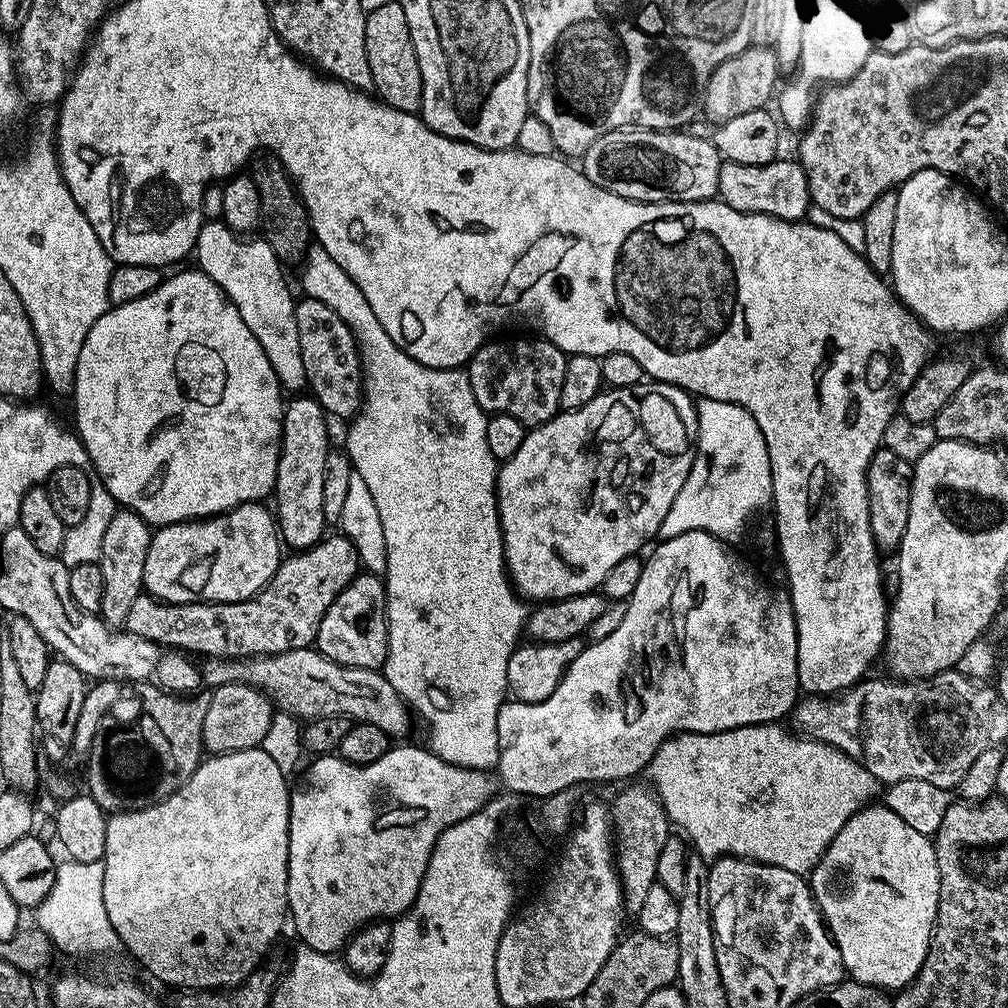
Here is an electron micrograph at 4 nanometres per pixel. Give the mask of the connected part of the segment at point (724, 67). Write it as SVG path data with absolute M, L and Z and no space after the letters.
M749 46L742 54L722 62L712 71L702 88L704 108L715 122L738 118L738 114L750 114L750 110L758 110L769 103L767 100L776 88L776 79L781 76L778 58L771 47Z

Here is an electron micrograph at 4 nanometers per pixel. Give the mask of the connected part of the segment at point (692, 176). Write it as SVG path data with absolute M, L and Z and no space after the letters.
M622 128L619 132L608 132L584 152L582 171L594 186L602 186L602 190L610 190L627 200L640 200L644 204L665 204L668 200L711 200L718 193L718 170L722 163L720 151L711 139L703 140L700 136L688 134L684 130L651 132L649 128Z

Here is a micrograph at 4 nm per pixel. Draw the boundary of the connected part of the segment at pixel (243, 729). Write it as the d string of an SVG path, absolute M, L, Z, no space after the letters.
M223 684L211 689L206 706L206 722L202 722L202 740L205 753L221 756L238 750L261 747L266 732L270 728L274 705L258 688L251 688L249 684Z

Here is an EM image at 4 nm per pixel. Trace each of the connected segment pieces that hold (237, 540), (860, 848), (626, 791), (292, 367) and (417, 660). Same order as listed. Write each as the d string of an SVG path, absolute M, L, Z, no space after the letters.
M263 503L240 504L228 512L221 512L219 516L209 516L202 520L183 520L181 524L165 524L157 527L152 534L150 550L146 554L146 570L144 571L143 591L147 595L160 601L161 604L237 604L258 595L263 588L274 578L282 559L282 541L276 523L276 517L271 507L263 508Z
M865 806L857 810L846 822L846 826L842 826L842 830L838 830L838 834L830 842L830 846L824 851L822 858L810 873L812 895L815 896L816 904L820 908L820 915L824 917L825 925L842 954L845 973L860 984L872 984L876 988L885 990L903 990L920 973L924 959L928 957L928 948L932 945L932 929L936 926L936 911L940 901L940 871L936 861L936 846L929 837L923 836L913 827L908 826L891 809L885 806L872 807L876 806Z
M640 782L625 783L616 801L610 804L616 872L620 875L620 885L624 891L624 910L628 914L640 913L646 903L646 894L650 894L650 886L658 883L658 857L670 835L670 821L660 801L660 795L651 783L636 783Z
M205 221L196 239L194 257L199 271L206 273L234 302L250 332L262 346L281 387L290 394L301 393L308 383L299 345L296 298L284 276L282 261L262 238L238 235L223 221Z
M319 246L309 247L308 255L303 261L304 273L300 276L300 284L304 287L302 290L304 296L314 298L318 302L326 302L326 306L330 306L330 310L334 310L338 314L338 318L342 318L342 322L346 322L346 326L350 326L350 330L354 334L356 344L360 348L360 362L362 365L362 372L364 377L364 398L362 407L356 413L354 419L347 425L348 428L348 445L346 451L348 459L352 461L354 472L362 476L362 481L365 482L369 488L372 498L374 498L374 506L378 506L378 514L381 515L382 529L385 534L386 546L388 547L388 568L386 573L386 611L388 614L388 658L384 662L383 674L390 682L390 686L394 686L396 693L404 699L404 703L408 705L409 709L417 717L424 719L424 724L429 728L428 741L426 747L428 751L432 752L438 758L442 758L448 764L457 764L463 768L478 768L481 770L492 770L499 765L500 762L500 734L498 725L500 723L500 710L505 703L505 694L509 691L507 682L507 663L510 662L511 654L517 648L518 641L522 633L525 631L528 622L528 613L530 611L529 605L525 603L519 592L512 587L511 580L508 579L508 568L504 564L504 538L502 530L500 529L500 515L498 514L498 506L496 505L496 473L498 471L498 462L494 458L494 454L490 454L490 446L486 442L486 426L488 425L488 416L484 409L478 406L478 398L474 398L474 390L470 386L470 378L467 371L458 368L431 368L430 366L422 366L422 362L418 362L414 358L410 358L410 354L406 354L394 342L394 338L390 338L390 334L386 334L386 330L382 326L382 322L378 322L378 318L374 314L374 310L370 310L370 302L366 302L366 294L362 294L362 290L358 290L358 286L350 278L350 274L346 274L346 270L342 270L342 266L338 266L338 262L334 262L330 258L330 254L326 254L326 250Z

